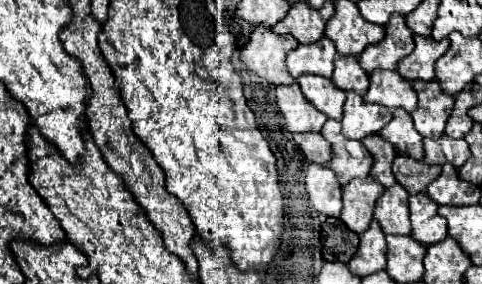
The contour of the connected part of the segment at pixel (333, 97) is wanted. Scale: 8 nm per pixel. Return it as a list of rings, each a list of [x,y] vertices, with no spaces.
[[[302,75],[298,77],[298,85],[306,101],[310,101],[310,105],[326,113],[326,117],[342,121],[342,105],[346,93],[342,89],[336,89],[330,79],[318,75]]]

